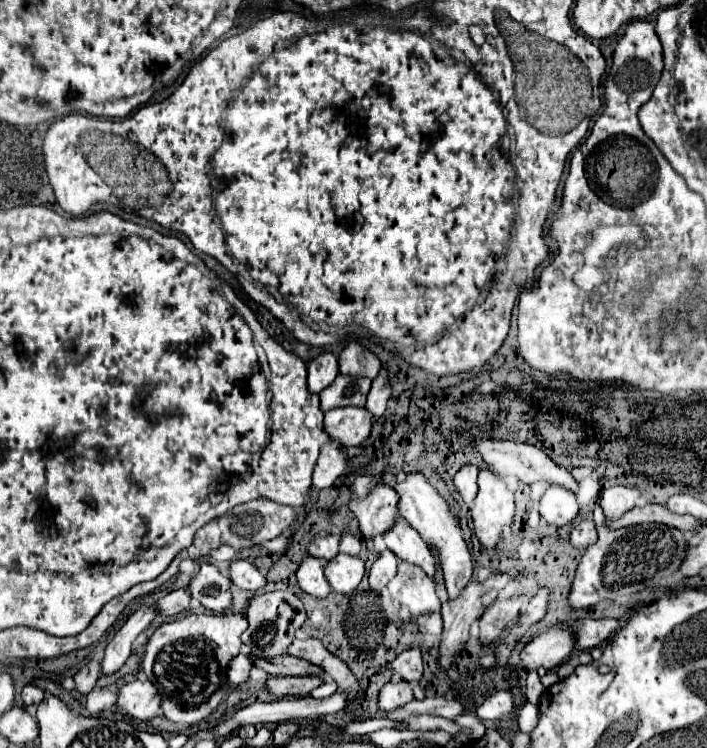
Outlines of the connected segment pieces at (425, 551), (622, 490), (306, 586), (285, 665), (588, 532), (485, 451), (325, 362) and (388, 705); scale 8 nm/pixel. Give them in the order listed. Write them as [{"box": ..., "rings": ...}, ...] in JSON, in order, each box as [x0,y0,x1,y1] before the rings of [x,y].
[{"box":[384,517,436,579],"rings":[[[400,517],[398,525],[394,525],[394,529],[390,529],[390,533],[386,533],[384,541],[386,541],[386,547],[398,559],[418,565],[420,569],[424,569],[424,573],[430,579],[434,579],[434,575],[436,575],[434,557],[432,557],[428,545],[418,537],[418,533],[414,533],[414,529],[410,529],[410,525],[406,525],[404,517]]]},{"box":[600,487,640,521],"rings":[[[610,487],[602,491],[600,507],[604,511],[604,517],[614,521],[622,517],[626,511],[630,511],[640,499],[640,491],[634,487]]]},{"box":[296,557,330,597],"rings":[[[306,557],[302,561],[302,565],[296,571],[296,577],[298,577],[298,585],[304,593],[310,593],[314,597],[328,597],[330,585],[324,577],[324,567],[326,567],[326,561],[322,561],[322,559]]]},{"box":[254,655,324,677],"rings":[[[282,655],[282,657],[276,657],[274,661],[254,661],[256,667],[262,667],[266,669],[268,673],[272,675],[278,675],[278,677],[314,677],[314,675],[322,675],[324,669],[322,667],[316,667],[304,659],[296,659],[292,655]]]},{"box":[570,519,596,549],"rings":[[[584,519],[580,521],[572,533],[570,533],[570,541],[574,547],[578,549],[586,549],[590,547],[594,541],[596,541],[596,527],[594,527],[594,521],[592,519]]]},{"box":[472,439,578,493],"rings":[[[472,439],[472,443],[476,445],[478,453],[482,455],[482,459],[500,475],[514,475],[524,483],[536,483],[536,481],[544,481],[550,485],[560,485],[572,493],[578,491],[578,483],[576,479],[562,467],[558,467],[544,451],[540,451],[534,445],[528,443],[512,443],[512,441],[496,441],[496,439]]]},{"box":[308,353,338,393],"rings":[[[322,353],[316,359],[308,363],[308,391],[310,393],[320,393],[338,375],[338,359],[334,353]]]},{"box":[380,679,414,713],"rings":[[[394,679],[380,691],[380,709],[388,713],[388,711],[394,711],[394,709],[410,703],[412,699],[414,699],[412,687],[406,685],[406,681],[402,681],[402,679]]]}]

